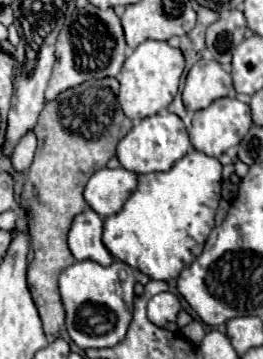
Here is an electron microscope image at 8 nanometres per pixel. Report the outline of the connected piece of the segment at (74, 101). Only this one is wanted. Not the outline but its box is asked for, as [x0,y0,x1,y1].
[20,77,131,337]

